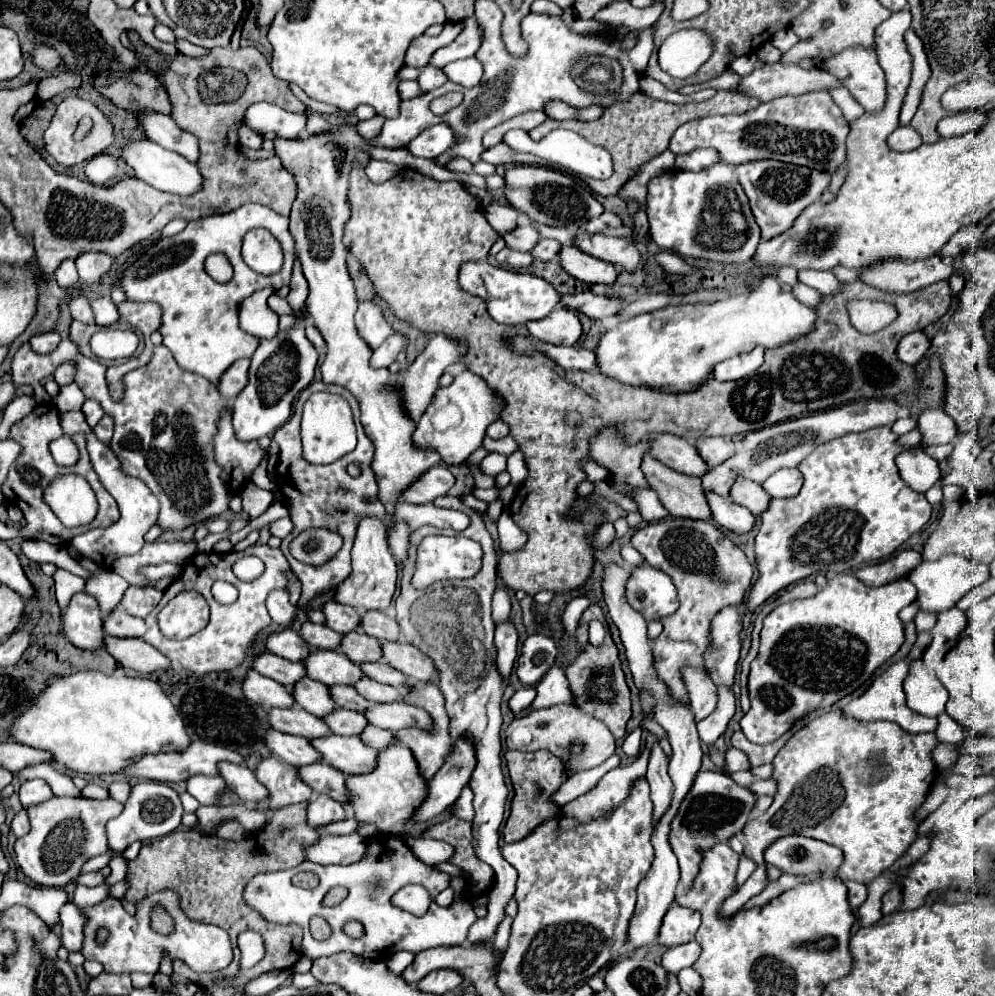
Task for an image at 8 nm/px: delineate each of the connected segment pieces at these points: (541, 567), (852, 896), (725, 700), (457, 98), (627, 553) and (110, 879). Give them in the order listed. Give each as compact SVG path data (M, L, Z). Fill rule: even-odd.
M354 165L350 173L350 193L348 199L352 203L350 221L344 227L344 245L346 249L360 261L362 269L366 271L372 287L380 299L384 299L390 311L414 325L424 333L442 333L458 343L464 343L466 355L464 363L466 369L480 375L494 393L504 399L504 409L500 411L500 421L510 427L510 437L518 443L520 451L524 453L524 461L528 471L526 481L516 489L516 497L510 503L510 513L514 523L528 535L528 541L522 549L504 553L498 561L498 573L506 587L522 589L528 595L536 595L538 591L552 591L552 593L572 593L588 583L594 569L594 547L592 537L596 527L606 521L604 511L590 501L580 513L572 513L572 505L580 499L576 487L586 479L582 465L592 461L590 457L590 439L598 435L606 427L620 427L620 435L624 435L628 445L634 445L644 435L650 433L672 433L684 437L688 441L696 441L700 437L710 435L744 435L756 429L764 429L778 421L788 421L800 415L816 413L822 409L838 407L858 399L880 399L880 397L896 397L910 389L916 383L914 367L904 365L896 357L896 345L904 337L904 333L922 331L926 325L938 321L950 307L952 291L948 281L938 281L928 289L920 289L920 293L908 293L908 297L892 297L888 293L880 293L862 281L842 283L842 287L832 293L824 295L822 301L814 307L816 323L808 335L802 335L794 341L788 341L776 349L766 349L764 365L740 379L740 381L726 381L720 383L716 379L708 379L702 387L688 393L664 393L650 387L636 387L624 385L612 377L604 377L602 373L594 371L566 371L544 353L520 355L516 353L506 337L508 333L528 337L526 325L500 325L488 317L484 301L464 293L458 287L458 269L464 261L480 261L486 259L490 247L500 237L492 225L486 221L480 203L462 189L456 181L434 181L416 169L404 167L386 183L372 183L364 169ZM852 299L872 299L884 301L896 307L898 317L872 335L862 335L852 323L846 309L846 303Z
M846 881L846 887L848 887L848 903L852 911L856 911L868 899L868 887L856 881Z
M718 687L718 697L720 701L714 713L696 724L702 743L716 741L726 731L726 725L734 715L734 693L728 693L728 689Z
M446 93L446 95L442 95L442 97L438 97L438 99L434 99L432 103L430 103L430 109L436 113L436 115L444 115L446 111L450 111L452 107L456 107L456 105L460 105L462 103L462 93Z
M628 543L628 545L622 545L622 559L630 565L630 567L636 567L636 565L640 565L642 563L642 557L640 557L640 553Z
M114 857L114 859L110 861L110 875L104 879L104 883L106 883L108 887L112 887L112 885L116 885L118 881L124 879L124 873L126 873L126 859Z

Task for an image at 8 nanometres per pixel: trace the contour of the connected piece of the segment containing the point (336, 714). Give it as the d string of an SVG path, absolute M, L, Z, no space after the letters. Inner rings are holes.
M334 709L330 715L324 717L324 723L336 735L360 735L360 729L364 729L364 725L368 725L368 721L362 713L348 711L348 709Z

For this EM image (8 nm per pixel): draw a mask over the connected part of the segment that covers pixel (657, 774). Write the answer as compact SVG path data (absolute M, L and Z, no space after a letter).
M658 743L652 749L646 777L650 783L650 793L652 793L652 803L654 803L652 827L656 827L656 823L670 809L670 803L672 803L672 779L668 775L668 759L662 753Z

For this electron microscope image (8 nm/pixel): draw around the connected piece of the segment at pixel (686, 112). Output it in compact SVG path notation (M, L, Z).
M722 89L718 91L712 99L702 101L702 103L688 103L688 105L674 105L674 103L664 103L664 101L654 101L648 95L642 93L634 93L628 101L616 101L612 105L602 105L604 113L598 119L598 125L592 123L580 123L580 121L554 121L554 119L546 119L542 125L538 125L536 129L530 131L530 137L534 141L542 139L546 131L552 131L556 127L564 127L564 129L572 129L578 131L582 137L586 137L588 141L604 147L614 161L614 173L612 177L608 177L606 181L594 181L594 179L586 179L586 183L590 185L590 189L598 195L616 195L620 191L620 187L624 185L624 181L628 181L634 171L638 169L638 165L650 161L652 157L656 157L658 153L668 149L668 141L672 137L672 133L686 121L696 119L696 117L706 117L706 115L728 115L742 114L748 110L756 108L760 104L756 98L748 97L740 89Z

